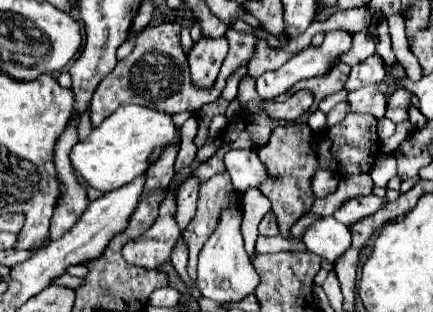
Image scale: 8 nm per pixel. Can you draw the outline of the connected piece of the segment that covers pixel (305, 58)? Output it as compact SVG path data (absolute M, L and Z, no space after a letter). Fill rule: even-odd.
M330 31L324 37L324 43L320 47L306 47L304 51L300 51L298 55L294 55L288 63L284 63L280 69L276 71L268 71L264 73L258 81L256 81L256 91L262 99L276 99L278 95L286 93L294 83L302 81L302 79L310 79L310 77L318 77L318 75L326 75L330 71L330 67L334 67L336 63L340 63L340 55L344 51L348 51L352 45L352 35L346 31Z

